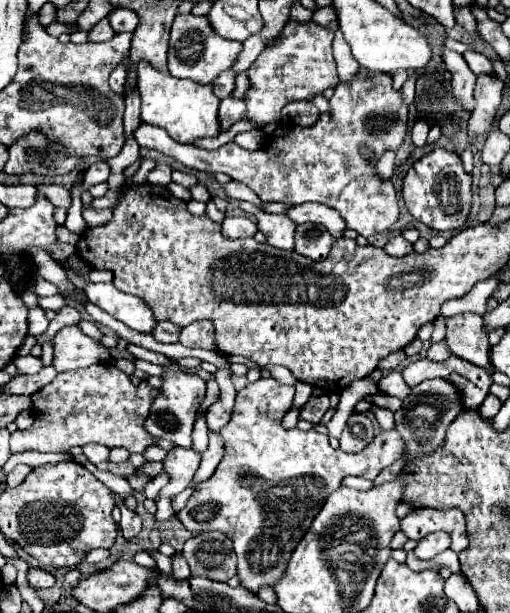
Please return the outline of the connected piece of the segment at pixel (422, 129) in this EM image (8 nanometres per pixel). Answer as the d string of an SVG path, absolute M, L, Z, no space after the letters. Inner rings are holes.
M420 119L412 129L412 141L416 147L422 147L426 143L426 137L428 137L428 121Z

